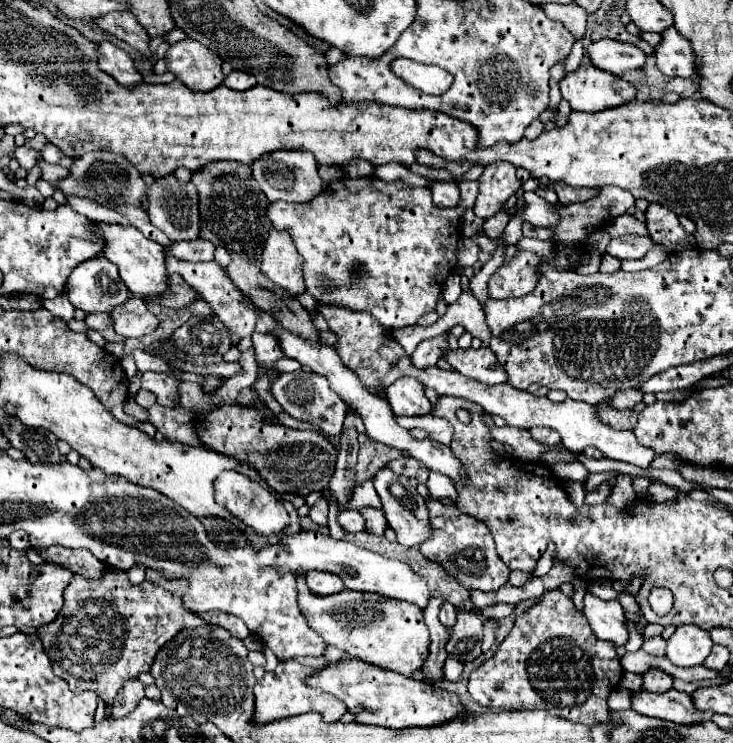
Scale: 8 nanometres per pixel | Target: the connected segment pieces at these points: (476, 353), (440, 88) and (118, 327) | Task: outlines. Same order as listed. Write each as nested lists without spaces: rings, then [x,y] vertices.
[[[481,346],[479,350],[473,350],[473,348],[449,350],[445,354],[445,358],[457,372],[461,372],[473,380],[479,380],[483,384],[493,386],[493,384],[509,382],[507,372],[501,368],[497,356],[493,356],[493,352],[489,352],[489,348],[485,348],[485,346]]]
[[[395,58],[393,72],[425,94],[445,94],[453,84],[453,76],[447,70],[439,66],[417,64],[407,58]]]
[[[139,296],[115,308],[111,318],[115,322],[115,332],[125,338],[141,338],[159,328],[159,318],[145,308],[145,300]]]

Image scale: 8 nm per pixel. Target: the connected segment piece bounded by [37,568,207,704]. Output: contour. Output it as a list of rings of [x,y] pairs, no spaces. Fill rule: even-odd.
[[[107,568],[101,580],[73,576],[63,600],[65,604],[57,620],[39,628],[37,636],[53,664],[53,672],[63,678],[73,692],[93,690],[107,704],[113,702],[125,680],[149,672],[157,648],[169,642],[181,628],[207,626],[207,622],[183,606],[179,596],[147,580],[133,586],[123,572],[113,568]]]

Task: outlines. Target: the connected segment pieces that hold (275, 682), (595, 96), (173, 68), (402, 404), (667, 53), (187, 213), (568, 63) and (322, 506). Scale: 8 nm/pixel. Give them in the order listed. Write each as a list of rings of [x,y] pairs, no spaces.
[[[295,660],[289,662],[279,662],[275,672],[269,672],[263,676],[261,682],[255,684],[255,722],[257,724],[267,724],[279,718],[287,718],[293,714],[303,714],[303,712],[317,712],[323,716],[323,720],[339,720],[345,712],[347,706],[337,700],[335,696],[329,696],[323,690],[309,688],[305,684],[305,678],[315,676],[317,670],[311,666],[303,666]]]
[[[591,64],[567,74],[559,86],[571,110],[579,112],[601,112],[635,98],[635,88],[629,82],[609,72],[601,72]]]
[[[189,38],[169,46],[165,54],[165,64],[167,70],[173,72],[175,78],[193,92],[209,92],[223,82],[223,60],[217,58],[203,44]]]
[[[401,378],[385,392],[395,416],[423,416],[431,410],[431,402],[425,396],[423,384],[413,378]]]
[[[667,28],[663,32],[663,42],[655,50],[657,68],[665,76],[679,78],[695,78],[697,76],[697,56],[691,48],[691,42],[675,32],[675,28]]]
[[[175,174],[157,178],[147,190],[147,212],[157,228],[161,228],[173,242],[195,240],[199,234],[199,212],[197,212],[197,188],[191,182],[177,182]]]
[[[582,39],[577,40],[572,47],[572,51],[565,60],[564,69],[566,73],[573,72],[579,68],[584,58],[583,50]]]
[[[321,498],[319,502],[315,502],[309,510],[309,518],[319,524],[321,528],[327,528],[327,500]]]

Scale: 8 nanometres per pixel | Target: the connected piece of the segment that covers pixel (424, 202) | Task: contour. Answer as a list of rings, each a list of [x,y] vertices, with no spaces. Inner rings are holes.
[[[377,176],[365,178],[339,178],[331,182],[321,196],[313,198],[305,204],[289,204],[289,202],[273,202],[269,206],[269,220],[279,230],[289,230],[297,250],[305,258],[305,286],[307,294],[311,294],[317,302],[323,304],[345,304],[353,310],[371,312],[379,324],[385,328],[405,328],[415,324],[423,314],[433,312],[437,298],[441,296],[441,282],[457,266],[457,244],[461,240],[459,222],[463,212],[473,206],[477,198],[477,180],[461,182],[461,204],[457,208],[441,210],[431,200],[429,188],[413,188],[401,180],[383,182]],[[355,262],[365,264],[365,276],[361,280],[353,280],[349,276],[349,268]]]

